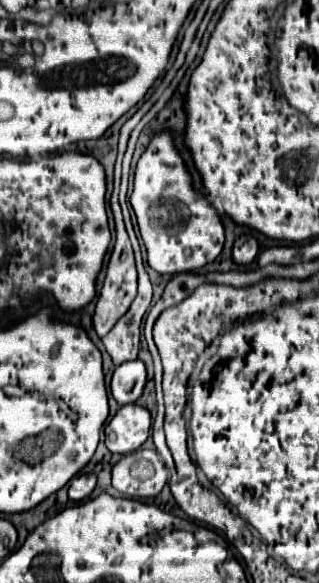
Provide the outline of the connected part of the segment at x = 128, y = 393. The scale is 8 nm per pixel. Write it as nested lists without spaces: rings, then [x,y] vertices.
[[[132,360],[116,368],[110,388],[116,402],[124,406],[136,402],[142,396],[144,384],[146,384],[146,366],[142,360]]]

